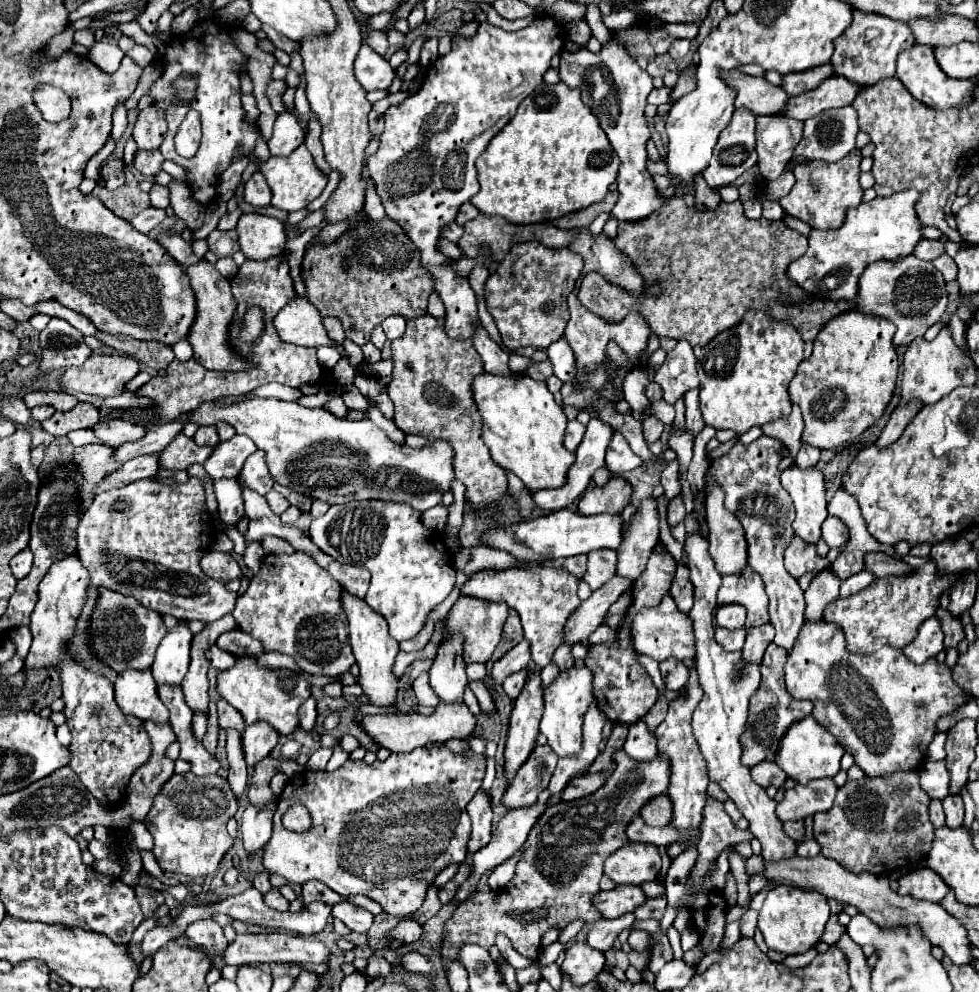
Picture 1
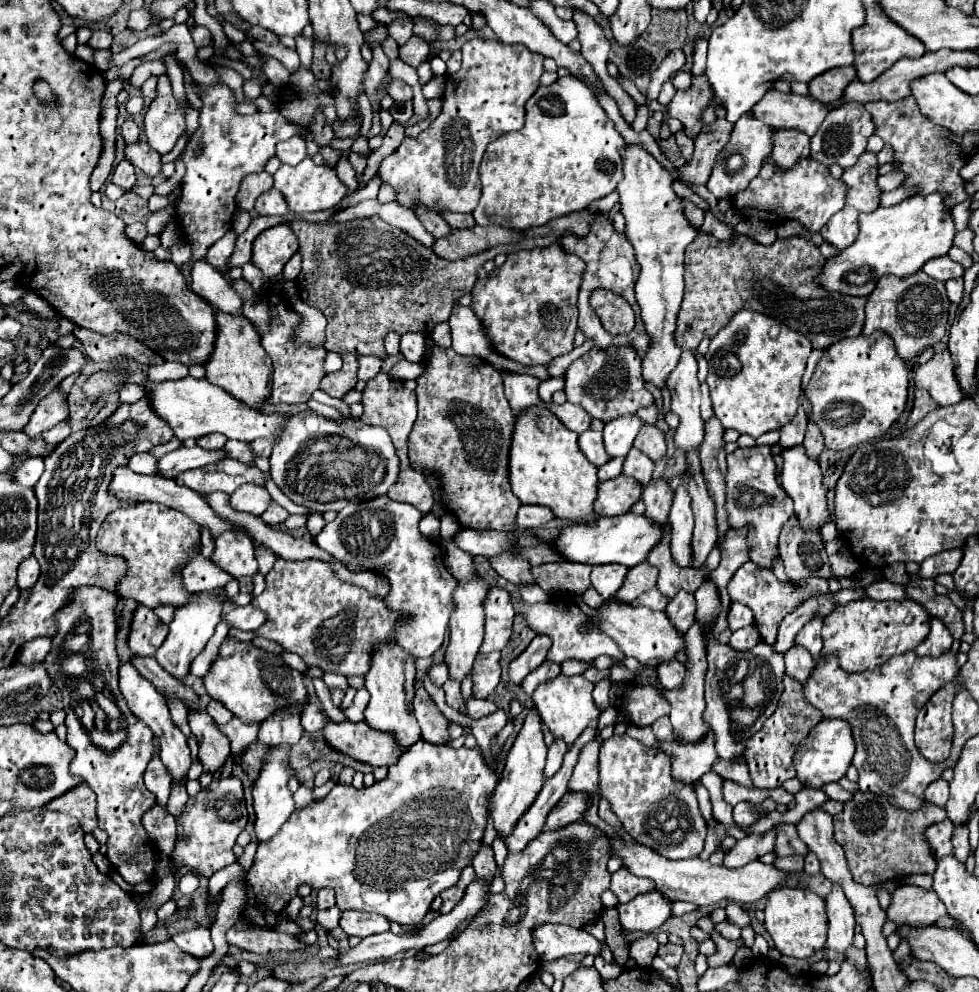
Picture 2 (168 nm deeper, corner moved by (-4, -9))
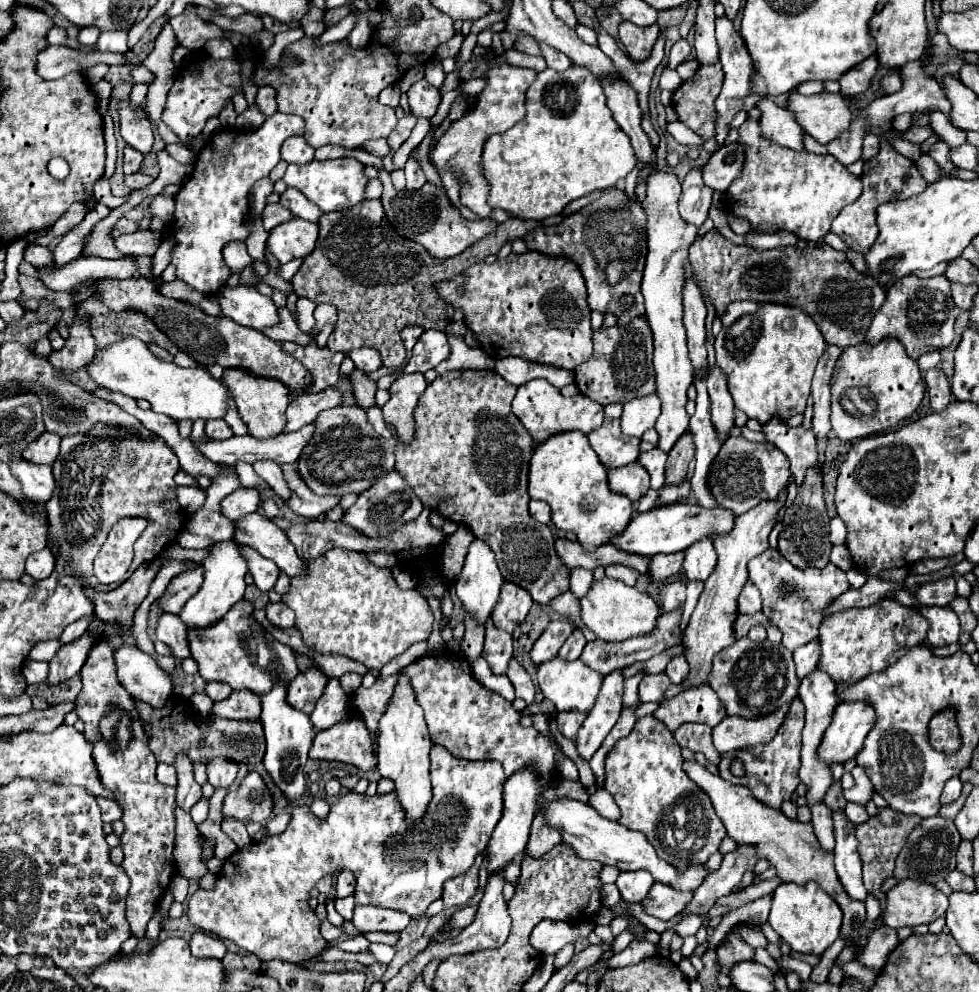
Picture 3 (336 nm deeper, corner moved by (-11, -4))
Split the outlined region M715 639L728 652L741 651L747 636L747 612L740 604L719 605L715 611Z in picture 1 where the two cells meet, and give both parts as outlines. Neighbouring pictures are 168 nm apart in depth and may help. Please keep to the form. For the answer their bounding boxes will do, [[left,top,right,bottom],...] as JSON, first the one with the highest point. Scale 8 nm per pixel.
[[714,604,747,631],[715,626,747,652]]

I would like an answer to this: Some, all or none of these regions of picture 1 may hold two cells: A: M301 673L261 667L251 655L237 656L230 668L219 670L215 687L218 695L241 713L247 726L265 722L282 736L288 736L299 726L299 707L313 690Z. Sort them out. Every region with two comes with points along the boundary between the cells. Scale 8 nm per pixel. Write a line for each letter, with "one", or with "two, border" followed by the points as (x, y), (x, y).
A: one

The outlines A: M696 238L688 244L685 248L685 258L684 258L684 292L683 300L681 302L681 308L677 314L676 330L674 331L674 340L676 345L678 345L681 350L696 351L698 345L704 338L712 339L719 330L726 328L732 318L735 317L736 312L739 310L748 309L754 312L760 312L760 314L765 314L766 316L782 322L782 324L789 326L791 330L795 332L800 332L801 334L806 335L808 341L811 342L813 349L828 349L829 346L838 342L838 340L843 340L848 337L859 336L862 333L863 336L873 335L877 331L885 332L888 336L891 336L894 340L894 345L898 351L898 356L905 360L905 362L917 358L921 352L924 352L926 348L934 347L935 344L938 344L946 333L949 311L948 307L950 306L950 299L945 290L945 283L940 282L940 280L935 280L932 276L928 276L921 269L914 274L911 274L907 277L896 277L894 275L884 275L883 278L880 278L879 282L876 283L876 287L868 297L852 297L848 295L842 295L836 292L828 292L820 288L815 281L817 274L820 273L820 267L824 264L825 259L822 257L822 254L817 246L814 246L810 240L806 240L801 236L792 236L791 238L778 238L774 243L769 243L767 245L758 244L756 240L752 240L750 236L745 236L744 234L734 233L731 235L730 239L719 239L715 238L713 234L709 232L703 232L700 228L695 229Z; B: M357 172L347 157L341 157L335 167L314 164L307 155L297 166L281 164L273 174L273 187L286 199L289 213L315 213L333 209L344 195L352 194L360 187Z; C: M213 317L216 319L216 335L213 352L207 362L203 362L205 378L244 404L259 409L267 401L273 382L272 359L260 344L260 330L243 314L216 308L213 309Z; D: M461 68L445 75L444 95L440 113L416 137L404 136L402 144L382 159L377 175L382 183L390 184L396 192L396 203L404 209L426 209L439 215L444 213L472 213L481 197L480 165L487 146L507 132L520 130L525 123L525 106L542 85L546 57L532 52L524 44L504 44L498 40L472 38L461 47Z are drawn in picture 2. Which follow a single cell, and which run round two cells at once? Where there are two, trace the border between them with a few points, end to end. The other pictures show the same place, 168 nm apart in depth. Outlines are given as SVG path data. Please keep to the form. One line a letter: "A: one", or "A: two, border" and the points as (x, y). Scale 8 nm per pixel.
A: two, border (867, 297), (864, 305), (864, 319), (861, 332)
B: two, border (335, 167), (335, 174), (346, 187), (346, 194)
C: one
D: one

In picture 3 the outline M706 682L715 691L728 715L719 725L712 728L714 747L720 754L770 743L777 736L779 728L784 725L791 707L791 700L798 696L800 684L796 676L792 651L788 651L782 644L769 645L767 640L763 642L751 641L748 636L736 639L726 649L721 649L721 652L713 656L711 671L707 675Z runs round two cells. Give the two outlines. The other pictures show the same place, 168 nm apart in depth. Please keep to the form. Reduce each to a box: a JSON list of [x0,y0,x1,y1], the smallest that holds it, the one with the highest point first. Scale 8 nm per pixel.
[[706,636,800,718],[712,704,790,754]]

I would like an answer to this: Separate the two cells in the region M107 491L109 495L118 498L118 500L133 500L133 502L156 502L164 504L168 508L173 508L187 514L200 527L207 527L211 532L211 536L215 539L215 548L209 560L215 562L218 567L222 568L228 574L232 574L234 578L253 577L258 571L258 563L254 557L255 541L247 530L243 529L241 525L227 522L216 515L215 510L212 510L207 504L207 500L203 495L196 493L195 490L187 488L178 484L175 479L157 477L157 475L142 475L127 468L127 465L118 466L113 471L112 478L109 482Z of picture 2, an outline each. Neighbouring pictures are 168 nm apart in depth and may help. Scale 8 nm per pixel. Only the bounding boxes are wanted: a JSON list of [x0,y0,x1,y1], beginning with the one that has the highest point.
[[107,465,241,539],[209,530,258,578]]

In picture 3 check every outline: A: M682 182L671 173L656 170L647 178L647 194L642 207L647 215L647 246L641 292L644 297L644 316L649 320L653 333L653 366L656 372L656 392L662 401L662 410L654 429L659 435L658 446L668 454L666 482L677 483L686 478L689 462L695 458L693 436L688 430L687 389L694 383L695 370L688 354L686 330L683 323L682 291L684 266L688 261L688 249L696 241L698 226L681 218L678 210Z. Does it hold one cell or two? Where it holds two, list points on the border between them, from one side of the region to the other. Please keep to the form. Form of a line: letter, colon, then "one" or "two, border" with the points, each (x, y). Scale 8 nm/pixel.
A: two, border (687, 429), (675, 442), (667, 453)

